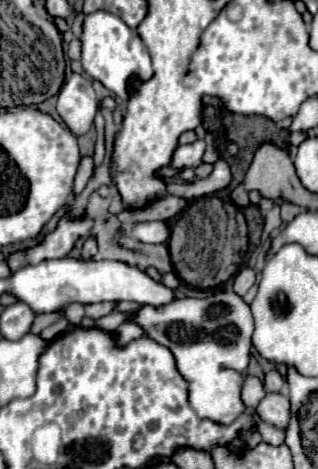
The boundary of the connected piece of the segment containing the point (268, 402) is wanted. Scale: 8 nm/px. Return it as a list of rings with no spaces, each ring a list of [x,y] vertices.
[[[266,394],[256,408],[262,422],[286,430],[290,420],[290,402],[282,394]]]

